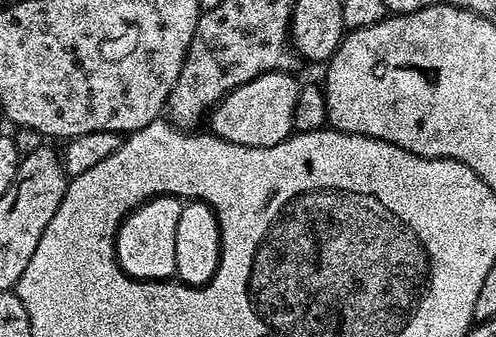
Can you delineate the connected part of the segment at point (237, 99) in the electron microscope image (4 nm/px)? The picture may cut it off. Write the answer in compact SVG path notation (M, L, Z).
M268 72L259 78L251 78L243 86L231 90L215 105L207 117L208 131L220 140L235 142L252 148L266 148L283 142L293 132L293 115L295 114L295 98L299 98L301 84L289 72Z

